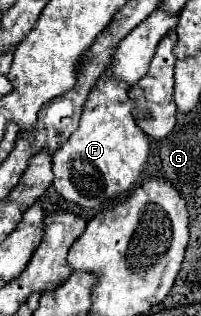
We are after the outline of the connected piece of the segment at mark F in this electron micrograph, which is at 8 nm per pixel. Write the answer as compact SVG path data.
M101 76L83 106L79 128L55 152L53 186L65 200L83 208L99 208L103 198L115 200L119 194L133 190L143 174L149 160L149 138L135 124L127 90L123 82L103 82Z

